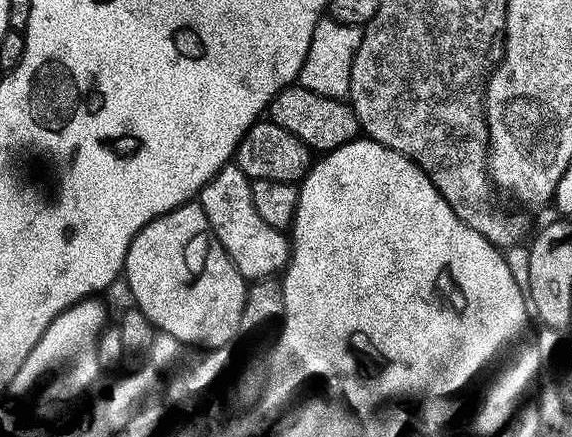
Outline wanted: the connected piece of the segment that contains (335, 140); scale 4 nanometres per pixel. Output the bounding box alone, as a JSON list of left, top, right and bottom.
[268,85,360,153]

